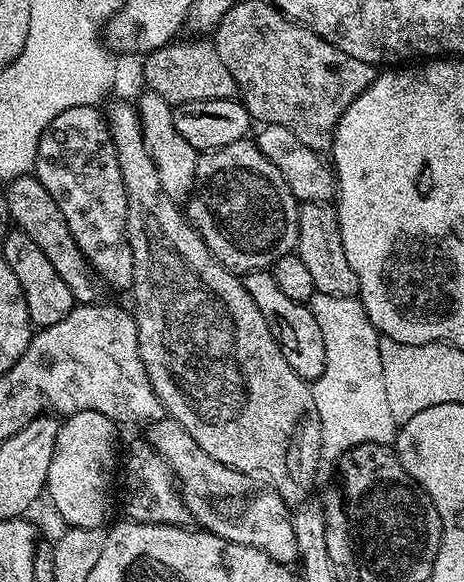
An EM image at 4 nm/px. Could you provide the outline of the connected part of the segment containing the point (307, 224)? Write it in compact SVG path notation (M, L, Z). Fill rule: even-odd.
M306 202L301 205L295 253L299 254L302 264L306 264L306 269L310 271L317 294L339 298L354 298L359 295L358 276L354 276L354 268L350 268L346 251L342 248L342 232L335 205L327 202Z

